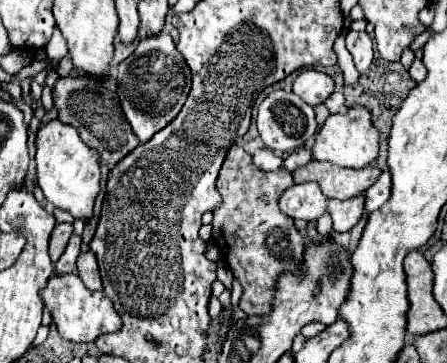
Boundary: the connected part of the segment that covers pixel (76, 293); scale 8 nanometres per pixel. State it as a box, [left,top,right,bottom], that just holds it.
[40,273,122,343]

